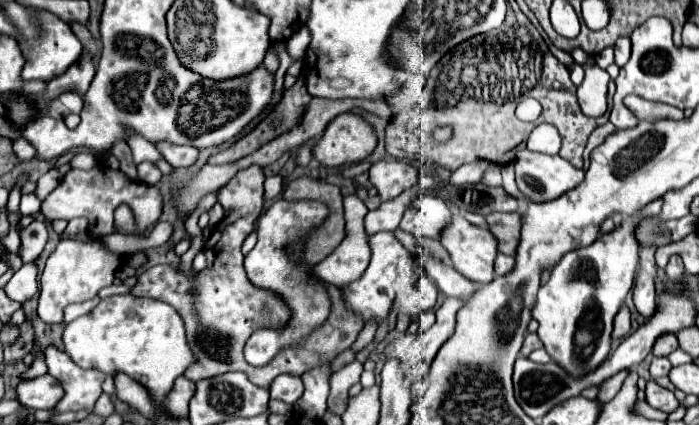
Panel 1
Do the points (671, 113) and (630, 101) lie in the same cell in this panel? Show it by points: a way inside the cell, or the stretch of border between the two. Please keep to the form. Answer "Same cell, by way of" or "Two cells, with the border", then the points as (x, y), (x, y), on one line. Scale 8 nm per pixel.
Same cell, by way of (650, 113)

